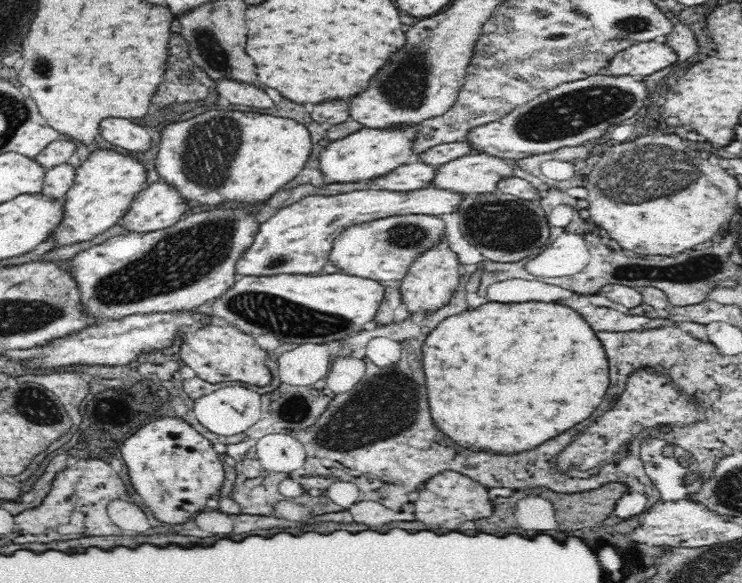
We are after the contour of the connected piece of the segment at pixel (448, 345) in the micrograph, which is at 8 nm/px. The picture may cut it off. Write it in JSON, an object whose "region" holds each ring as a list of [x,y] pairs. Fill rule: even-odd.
{"region":[[[486,302],[478,308],[460,311],[460,314],[448,316],[433,330],[428,333],[422,347],[424,356],[424,372],[428,382],[428,400],[432,418],[438,429],[444,431],[448,437],[461,446],[472,450],[494,450],[498,454],[516,454],[522,450],[530,450],[560,432],[572,428],[574,424],[586,420],[594,408],[602,402],[610,384],[610,367],[602,342],[596,338],[596,332],[588,328],[588,322],[572,307],[562,306],[556,302],[520,302],[520,304],[498,304],[498,302]]]}

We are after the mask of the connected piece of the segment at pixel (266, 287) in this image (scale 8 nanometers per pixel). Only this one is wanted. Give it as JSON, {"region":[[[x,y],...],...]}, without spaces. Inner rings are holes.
{"region":[[[342,272],[238,276],[232,288],[210,301],[209,311],[245,333],[272,334],[280,343],[292,345],[324,344],[346,338],[374,320],[384,291],[376,280]]]}

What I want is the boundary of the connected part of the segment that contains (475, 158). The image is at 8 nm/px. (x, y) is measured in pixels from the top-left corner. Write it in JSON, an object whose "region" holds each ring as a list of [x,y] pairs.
{"region":[[[473,152],[437,167],[431,186],[460,195],[494,193],[502,179],[514,176],[514,168],[504,159]]]}

